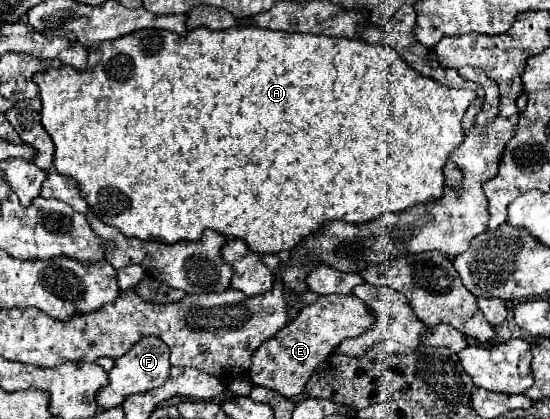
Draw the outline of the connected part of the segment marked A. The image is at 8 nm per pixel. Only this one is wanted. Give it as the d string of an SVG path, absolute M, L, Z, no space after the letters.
M199 26L195 30L189 30L185 36L177 36L175 32L167 32L167 30L141 30L141 32L133 32L125 38L119 38L117 42L103 42L101 46L93 46L93 50L87 50L87 52L89 52L89 62L87 62L85 72L75 72L69 66L61 66L61 68L37 72L35 78L33 78L33 82L39 86L39 98L43 102L41 122L55 142L53 164L55 164L57 172L71 176L77 184L81 184L81 192L83 192L91 212L101 222L115 226L117 230L121 230L127 236L135 236L135 238L143 238L143 240L159 240L159 242L167 242L167 244L175 244L179 240L197 240L203 234L203 230L211 228L211 230L223 234L225 238L239 238L239 240L247 242L249 250L257 250L257 254L279 254L279 252L291 252L293 246L297 246L305 236L315 234L327 222L343 220L343 222L349 222L349 224L365 224L365 222L379 218L385 212L405 212L407 208L413 208L417 204L439 200L443 196L443 166L445 166L445 160L463 142L465 136L463 136L463 128L461 128L461 118L463 118L467 106L477 98L477 94L473 90L447 88L445 84L439 84L439 82L435 82L427 76L421 76L405 60L401 60L401 56L389 46L373 46L373 44L367 44L367 42L361 42L361 40L355 40L355 38L351 40L351 38L329 38L329 36L317 36L317 34L281 32L281 30L269 30L269 28L259 28L259 26L245 26L245 28L233 26L233 28L227 28L227 30L209 30L205 26Z

